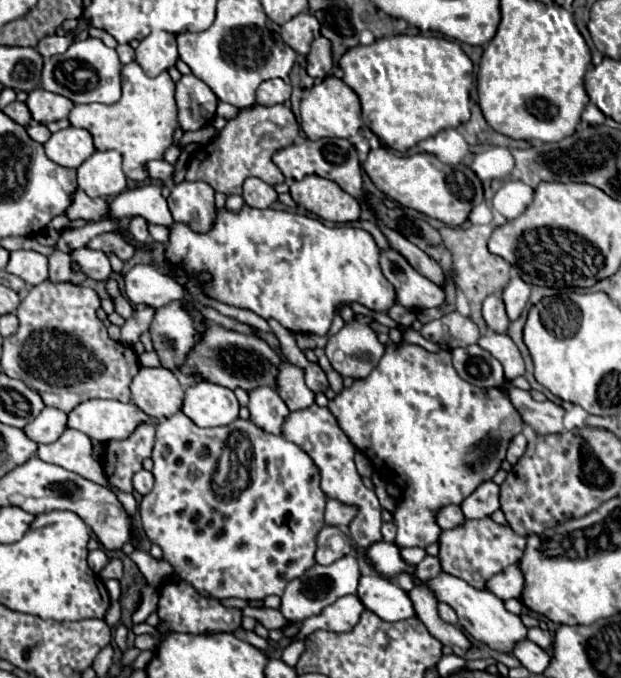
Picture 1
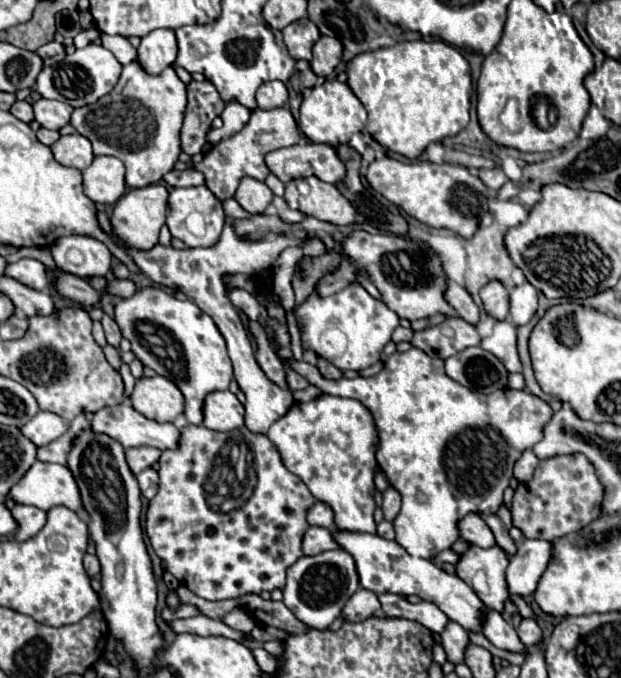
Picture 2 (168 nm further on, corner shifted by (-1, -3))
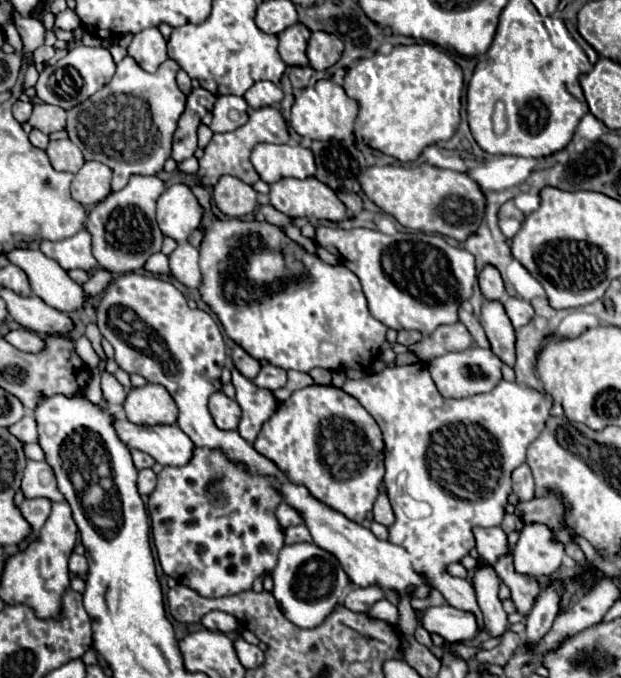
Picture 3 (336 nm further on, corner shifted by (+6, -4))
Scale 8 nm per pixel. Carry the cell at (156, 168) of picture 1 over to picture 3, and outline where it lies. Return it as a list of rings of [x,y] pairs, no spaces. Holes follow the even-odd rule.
[[[196,184],[192,188],[200,206],[204,208],[202,224],[204,238],[200,244],[200,298],[220,318],[224,332],[252,358],[266,360],[282,370],[308,372],[316,366],[328,370],[342,370],[346,366],[366,368],[380,352],[386,340],[386,326],[372,318],[366,306],[366,298],[356,274],[342,264],[326,264],[316,254],[306,252],[300,244],[290,240],[286,232],[270,222],[260,220],[220,220],[212,214],[208,204],[208,192]]]

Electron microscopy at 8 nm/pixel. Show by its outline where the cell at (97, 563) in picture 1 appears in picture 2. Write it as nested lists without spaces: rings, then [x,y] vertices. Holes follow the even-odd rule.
[[[85,555],[83,559],[83,565],[85,565],[85,571],[89,573],[89,577],[97,577],[99,571],[101,571],[101,565],[99,565],[99,559],[95,555]]]

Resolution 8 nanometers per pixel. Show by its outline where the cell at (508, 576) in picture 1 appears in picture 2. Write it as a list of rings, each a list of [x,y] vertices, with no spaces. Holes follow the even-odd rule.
[[[523,539],[507,567],[507,589],[511,597],[527,597],[535,591],[539,577],[551,559],[551,543],[543,539]]]

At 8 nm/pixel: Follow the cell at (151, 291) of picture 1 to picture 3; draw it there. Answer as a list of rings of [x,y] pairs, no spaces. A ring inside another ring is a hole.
[[[18,248],[6,254],[8,260],[20,266],[32,286],[32,292],[48,306],[60,312],[74,312],[84,304],[84,292],[58,262],[46,258],[40,250]]]

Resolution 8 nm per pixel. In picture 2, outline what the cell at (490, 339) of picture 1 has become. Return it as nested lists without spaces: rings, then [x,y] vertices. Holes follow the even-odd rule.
[[[497,321],[493,327],[493,335],[485,337],[481,341],[481,347],[485,351],[491,351],[509,373],[519,373],[521,371],[521,361],[517,355],[517,335],[515,335],[515,325],[507,321]]]

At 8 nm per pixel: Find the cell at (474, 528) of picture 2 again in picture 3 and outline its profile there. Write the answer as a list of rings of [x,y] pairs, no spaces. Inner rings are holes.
[[[474,528],[474,536],[480,560],[490,566],[494,566],[496,560],[504,556],[504,552],[512,552],[502,528]]]

